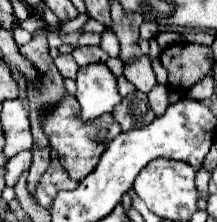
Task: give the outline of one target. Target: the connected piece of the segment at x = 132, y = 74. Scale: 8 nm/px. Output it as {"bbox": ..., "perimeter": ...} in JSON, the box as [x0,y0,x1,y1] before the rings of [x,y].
{"bbox":[125,56,157,92],"perimeter":[[[143,56],[139,60],[133,60],[133,62],[127,62],[125,64],[125,78],[135,84],[137,90],[141,92],[149,92],[153,86],[157,86],[157,78],[155,78],[155,72],[151,68],[151,60],[149,56]]]}

